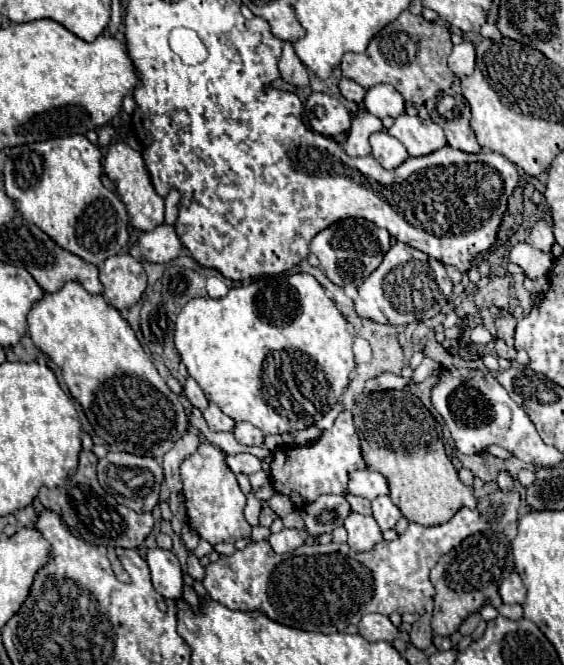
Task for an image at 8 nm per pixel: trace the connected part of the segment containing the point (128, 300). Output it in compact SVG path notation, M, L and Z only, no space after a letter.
M129 253L109 257L99 273L99 279L105 287L103 295L117 311L133 307L147 287L147 275L141 261Z

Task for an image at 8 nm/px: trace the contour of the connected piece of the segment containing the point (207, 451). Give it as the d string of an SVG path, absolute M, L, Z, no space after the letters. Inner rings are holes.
M203 443L189 459L185 459L181 465L181 481L189 527L195 529L201 539L217 545L221 541L235 543L237 539L251 535L251 525L243 517L245 495L239 489L235 473L225 465L219 447Z

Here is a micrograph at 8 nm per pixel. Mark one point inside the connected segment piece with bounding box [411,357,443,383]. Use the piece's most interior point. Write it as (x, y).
(428, 367)

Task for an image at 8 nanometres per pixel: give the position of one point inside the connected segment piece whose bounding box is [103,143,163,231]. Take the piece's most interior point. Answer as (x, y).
(125, 167)

